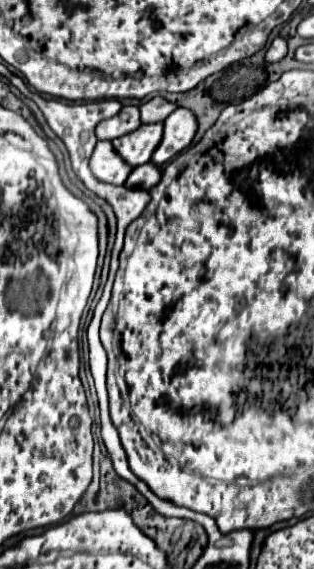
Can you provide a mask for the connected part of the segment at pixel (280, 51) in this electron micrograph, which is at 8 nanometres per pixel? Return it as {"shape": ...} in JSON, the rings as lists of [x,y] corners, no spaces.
{"shape":[[[275,37],[273,43],[271,43],[269,49],[267,49],[265,59],[267,59],[269,63],[275,63],[275,61],[281,61],[285,55],[287,55],[287,41],[285,41],[283,37]]]}

